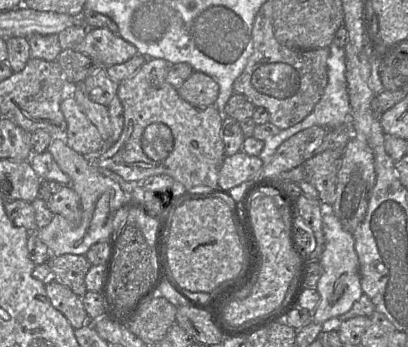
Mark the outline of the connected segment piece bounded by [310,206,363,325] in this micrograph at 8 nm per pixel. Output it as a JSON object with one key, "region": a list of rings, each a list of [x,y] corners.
{"region":[[[332,206],[327,207],[322,222],[325,247],[319,262],[323,268],[323,273],[316,286],[320,300],[315,310],[310,312],[312,313],[312,322],[320,325],[348,312],[363,295],[359,258],[355,250],[353,234],[342,226],[339,219],[332,212]]]}

